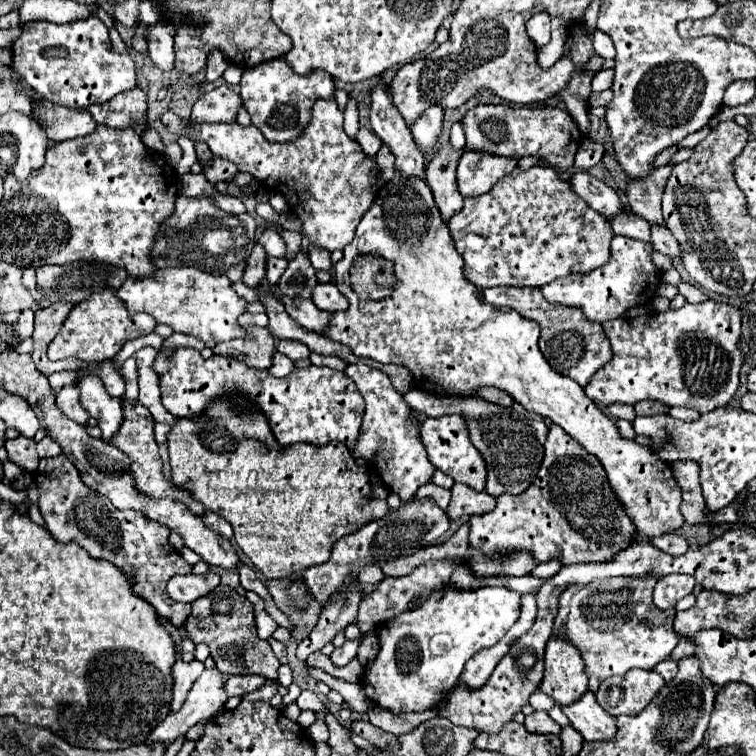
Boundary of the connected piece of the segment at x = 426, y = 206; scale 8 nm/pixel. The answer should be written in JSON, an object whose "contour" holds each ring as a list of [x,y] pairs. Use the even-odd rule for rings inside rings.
{"contour":[[[394,175],[384,189],[378,191],[374,205],[364,213],[356,227],[356,237],[344,247],[344,257],[334,265],[334,277],[340,293],[348,299],[348,309],[332,313],[326,337],[348,345],[358,357],[368,357],[380,363],[396,363],[406,367],[414,377],[416,389],[426,389],[442,395],[476,395],[482,387],[496,387],[514,397],[522,407],[542,415],[560,425],[570,437],[582,443],[604,465],[616,497],[626,507],[628,517],[638,529],[638,537],[656,537],[676,531],[684,525],[680,515],[680,487],[668,463],[664,463],[652,449],[628,441],[618,433],[616,423],[606,417],[584,393],[584,389],[570,377],[556,373],[538,349],[540,329],[536,321],[522,317],[506,307],[492,307],[482,303],[482,291],[474,287],[464,275],[462,255],[454,247],[448,225],[442,221],[426,181],[418,177]],[[368,281],[394,281],[392,295],[372,299]]]}

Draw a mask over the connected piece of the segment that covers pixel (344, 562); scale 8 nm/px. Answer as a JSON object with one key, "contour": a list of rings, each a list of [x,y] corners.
{"contour":[[[414,499],[410,503],[400,505],[396,511],[390,511],[386,517],[370,521],[356,533],[336,541],[332,549],[332,557],[322,565],[306,569],[304,581],[310,593],[314,595],[314,599],[320,605],[324,605],[330,599],[330,595],[336,589],[340,589],[340,585],[346,585],[352,581],[350,575],[356,575],[360,565],[368,565],[368,563],[384,565],[390,559],[412,555],[418,549],[436,543],[448,531],[448,525],[450,525],[448,515],[432,499]]]}

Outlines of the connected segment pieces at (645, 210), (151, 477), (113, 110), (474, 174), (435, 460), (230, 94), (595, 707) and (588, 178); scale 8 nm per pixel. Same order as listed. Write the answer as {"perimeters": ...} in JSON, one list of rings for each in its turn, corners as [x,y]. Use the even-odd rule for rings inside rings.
{"perimeters":[[[[664,165],[664,167],[658,167],[654,169],[654,173],[650,177],[644,177],[642,181],[630,181],[628,187],[626,187],[626,195],[628,195],[628,207],[644,217],[650,225],[662,225],[666,227],[664,223],[664,217],[662,217],[662,209],[660,209],[660,201],[662,201],[662,193],[664,193],[664,187],[666,187],[666,181],[670,177],[670,171],[672,171],[672,165]]],[[[122,399],[122,405],[124,405],[124,421],[118,429],[118,433],[112,437],[112,445],[118,447],[122,453],[126,453],[130,457],[130,467],[128,467],[128,473],[134,477],[134,487],[138,493],[146,495],[146,497],[152,497],[152,499],[172,499],[172,501],[180,501],[182,505],[186,505],[186,509],[190,509],[194,515],[202,517],[204,515],[204,505],[198,503],[186,489],[182,487],[174,487],[172,481],[166,481],[164,475],[162,475],[162,461],[160,461],[160,455],[158,455],[158,445],[154,441],[154,419],[150,417],[150,411],[140,403],[128,403],[126,399]]],[[[130,89],[112,97],[102,105],[86,107],[88,113],[98,121],[98,125],[126,129],[130,125],[140,125],[147,119],[147,95],[142,89]]],[[[466,151],[458,165],[458,189],[462,197],[484,195],[498,179],[518,165],[516,157],[498,157],[490,153]]],[[[444,415],[438,419],[426,419],[422,421],[422,441],[428,451],[430,463],[452,477],[456,483],[464,483],[476,491],[484,491],[486,485],[486,463],[478,449],[470,443],[470,437],[466,433],[466,421],[460,415]]],[[[228,85],[216,87],[204,93],[192,107],[190,121],[192,123],[220,123],[234,121],[238,107],[242,105],[240,95],[234,93]],[[230,99],[230,101],[228,101]]],[[[592,691],[582,695],[576,703],[562,707],[562,711],[586,741],[610,741],[616,737],[616,719],[596,703]]],[[[588,171],[574,173],[570,177],[570,187],[574,187],[574,193],[578,193],[578,197],[582,197],[590,207],[594,207],[604,217],[612,217],[622,211],[622,203],[616,191],[600,179],[592,177]]]]}

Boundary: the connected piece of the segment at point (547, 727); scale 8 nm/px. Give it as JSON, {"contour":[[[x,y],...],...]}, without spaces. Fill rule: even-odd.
{"contour":[[[534,711],[532,715],[526,717],[524,725],[530,733],[542,733],[542,735],[546,735],[546,733],[558,735],[560,733],[560,725],[556,721],[552,721],[546,711]]]}

